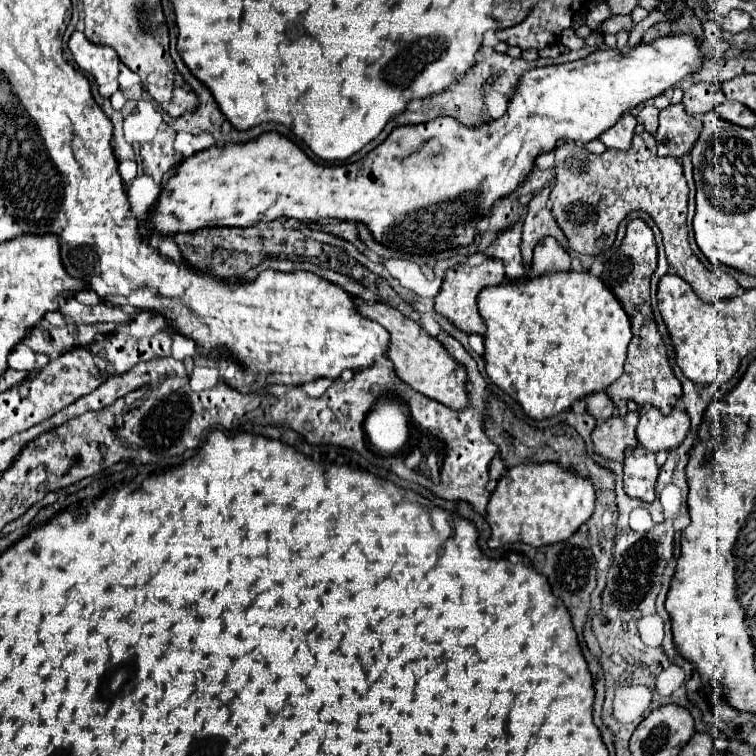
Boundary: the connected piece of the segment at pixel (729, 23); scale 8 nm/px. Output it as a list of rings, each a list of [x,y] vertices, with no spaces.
[[[731,10],[725,18],[719,20],[719,26],[721,30],[727,30],[727,32],[741,32],[751,26],[751,18],[743,10]]]

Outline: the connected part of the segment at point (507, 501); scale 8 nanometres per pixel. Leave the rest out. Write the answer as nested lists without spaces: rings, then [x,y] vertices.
[[[519,464],[509,468],[495,492],[489,498],[487,522],[491,536],[487,545],[491,549],[508,543],[525,542],[531,546],[555,544],[571,538],[581,524],[585,524],[595,508],[595,490],[589,478],[569,474],[557,464]]]

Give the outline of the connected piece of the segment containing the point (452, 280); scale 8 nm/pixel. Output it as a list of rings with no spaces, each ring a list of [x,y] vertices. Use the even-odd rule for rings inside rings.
[[[485,258],[479,266],[469,266],[469,264],[457,264],[455,268],[445,272],[441,292],[435,296],[435,310],[449,318],[457,328],[465,330],[467,334],[485,334],[485,322],[477,310],[477,294],[485,286],[495,286],[501,284],[505,278],[505,270],[497,258]]]

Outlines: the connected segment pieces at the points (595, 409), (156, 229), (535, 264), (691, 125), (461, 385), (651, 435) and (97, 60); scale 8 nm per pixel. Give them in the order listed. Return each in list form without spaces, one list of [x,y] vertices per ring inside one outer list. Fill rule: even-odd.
[[[603,390],[597,392],[597,394],[589,394],[585,398],[585,402],[587,402],[587,412],[593,414],[595,418],[611,418],[613,412],[615,412],[611,398]]]
[[[693,34],[661,36],[651,44],[637,44],[625,54],[617,54],[617,50],[595,50],[577,62],[535,68],[523,74],[507,114],[499,120],[481,128],[465,128],[457,120],[441,116],[425,124],[399,126],[383,144],[353,164],[319,166],[307,158],[297,144],[277,132],[267,132],[247,144],[213,146],[185,158],[177,166],[175,176],[163,184],[143,226],[149,234],[175,236],[213,226],[245,228],[277,218],[295,218],[299,222],[335,218],[367,224],[377,242],[397,248],[403,254],[433,254],[455,246],[467,246],[477,236],[473,222],[487,216],[501,196],[511,194],[525,180],[537,154],[553,150],[559,138],[573,142],[591,142],[599,138],[599,134],[609,130],[623,112],[679,86],[699,72],[703,64],[705,48],[701,38],[693,38]]]
[[[543,238],[541,244],[537,244],[537,250],[533,250],[531,276],[543,276],[559,270],[571,270],[571,258],[563,246],[557,246],[555,238]]]
[[[671,104],[659,114],[659,130],[655,134],[659,156],[681,158],[699,138],[701,122],[689,116],[683,104]]]
[[[361,304],[359,312],[363,316],[367,316],[369,320],[379,322],[383,328],[393,330],[391,334],[391,346],[387,356],[393,360],[397,376],[407,382],[413,390],[425,394],[431,400],[437,400],[453,410],[463,410],[465,406],[469,406],[469,394],[467,394],[467,370],[463,364],[459,364],[449,352],[447,348],[435,338],[431,340],[431,346],[427,346],[427,332],[413,332],[413,320],[403,316],[399,310],[391,308],[389,304],[375,304],[375,306],[367,306]]]
[[[649,406],[649,408],[645,408],[641,412],[641,420],[639,420],[639,426],[637,426],[637,440],[651,452],[673,450],[685,440],[689,430],[691,430],[691,418],[689,418],[689,414],[685,410],[675,408],[671,414],[661,414],[661,410]]]
[[[75,30],[69,38],[69,50],[75,64],[95,78],[103,98],[109,98],[115,90],[119,90],[119,56],[113,48],[93,44],[81,30]]]

